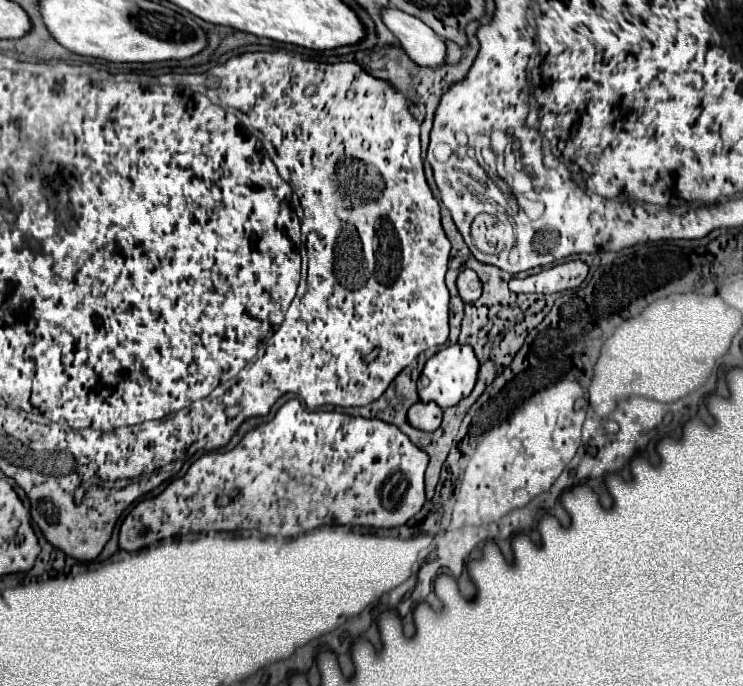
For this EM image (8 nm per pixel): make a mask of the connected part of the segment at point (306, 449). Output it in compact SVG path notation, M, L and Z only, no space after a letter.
M289 400L275 418L251 430L231 452L203 454L185 476L171 482L159 496L139 502L123 520L119 548L135 552L153 540L207 530L259 530L265 536L299 536L325 524L395 528L403 526L425 504L423 474L429 456L417 450L405 434L381 420L341 412L309 412L299 400Z

